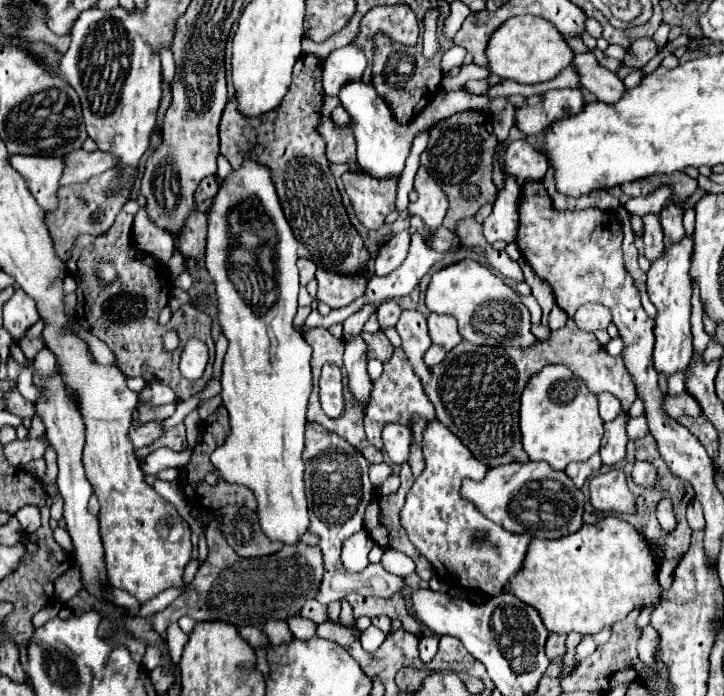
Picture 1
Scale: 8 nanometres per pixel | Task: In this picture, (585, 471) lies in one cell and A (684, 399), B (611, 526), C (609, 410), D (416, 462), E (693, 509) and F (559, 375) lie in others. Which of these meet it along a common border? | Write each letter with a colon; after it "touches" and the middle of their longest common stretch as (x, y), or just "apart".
A: apart
B: apart
C: apart
D: apart
E: apart
F: touches (580, 461)

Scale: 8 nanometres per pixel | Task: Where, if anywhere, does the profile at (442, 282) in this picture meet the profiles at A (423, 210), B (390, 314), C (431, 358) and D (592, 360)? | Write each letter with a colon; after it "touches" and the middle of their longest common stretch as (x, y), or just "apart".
A: apart
B: apart
C: apart
D: touches (497, 345)

